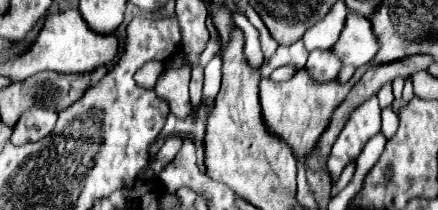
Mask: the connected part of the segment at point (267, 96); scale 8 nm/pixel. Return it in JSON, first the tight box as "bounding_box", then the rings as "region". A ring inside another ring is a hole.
{"bounding_box":[260,69,352,161],"region":[[[298,69],[296,75],[286,83],[274,83],[272,79],[260,81],[260,109],[264,113],[264,125],[272,135],[282,137],[292,149],[298,161],[304,161],[314,149],[318,137],[330,123],[332,111],[342,103],[342,99],[352,89],[352,83],[324,83],[314,85],[306,69]]]}

